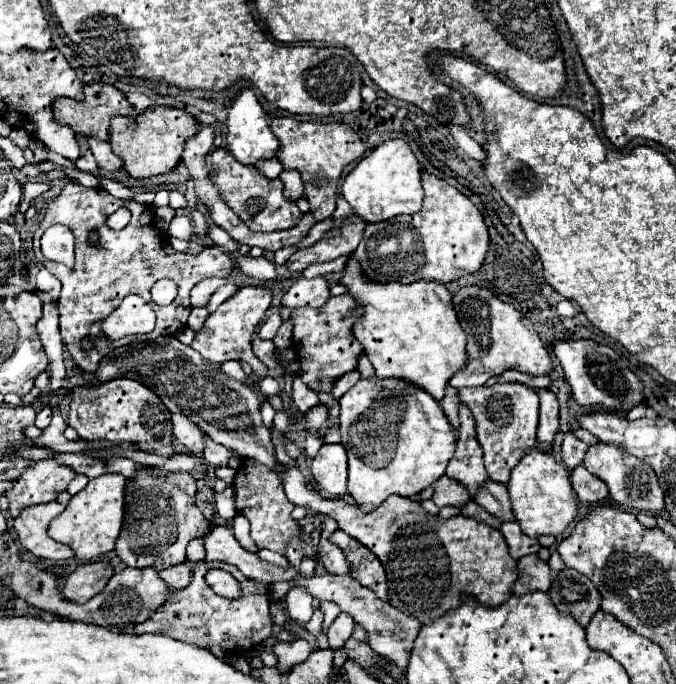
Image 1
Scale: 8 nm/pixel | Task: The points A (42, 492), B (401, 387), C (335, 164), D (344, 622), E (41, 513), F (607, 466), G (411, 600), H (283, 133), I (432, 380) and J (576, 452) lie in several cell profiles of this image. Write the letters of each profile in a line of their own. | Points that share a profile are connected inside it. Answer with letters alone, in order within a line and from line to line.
A
B
C H
D
E
F
G
I
J

